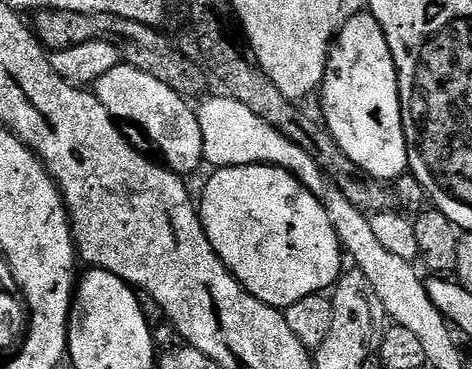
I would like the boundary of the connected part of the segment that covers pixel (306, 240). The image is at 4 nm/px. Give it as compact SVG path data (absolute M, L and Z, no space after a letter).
M252 163L251 165L239 165L238 167L219 167L212 172L213 176L205 183L205 188L201 191L201 199L199 195L199 214L201 216L201 224L207 233L207 237L211 241L211 245L215 249L215 253L223 261L225 268L236 277L239 285L247 293L251 293L251 297L255 297L259 301L263 301L268 307L284 309L295 305L295 301L303 301L303 297L311 297L328 292L330 288L336 284L337 280L343 274L343 266L341 267L341 259L343 260L343 248L341 242L337 239L335 229L331 225L331 217L327 217L325 212L325 204L320 198L317 199L304 187L302 180L298 176L292 175L287 169L282 167L272 167L267 163Z

